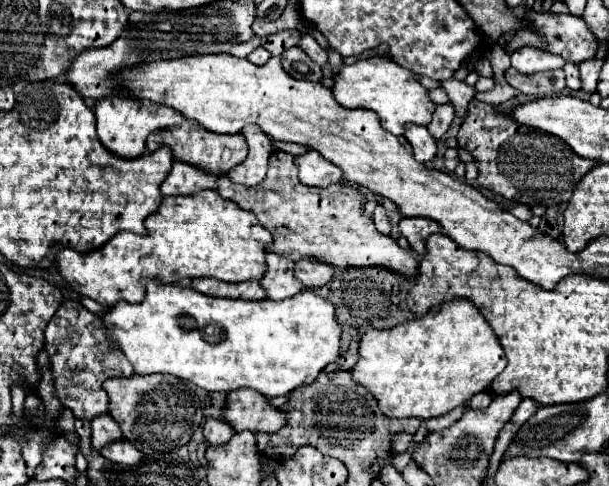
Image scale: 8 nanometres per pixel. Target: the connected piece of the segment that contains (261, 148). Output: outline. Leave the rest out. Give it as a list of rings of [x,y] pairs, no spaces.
[[[247,125],[243,129],[243,137],[247,141],[249,155],[241,165],[233,167],[227,177],[233,183],[241,183],[247,187],[259,185],[267,173],[267,163],[269,163],[269,157],[273,153],[271,139],[257,125]]]

